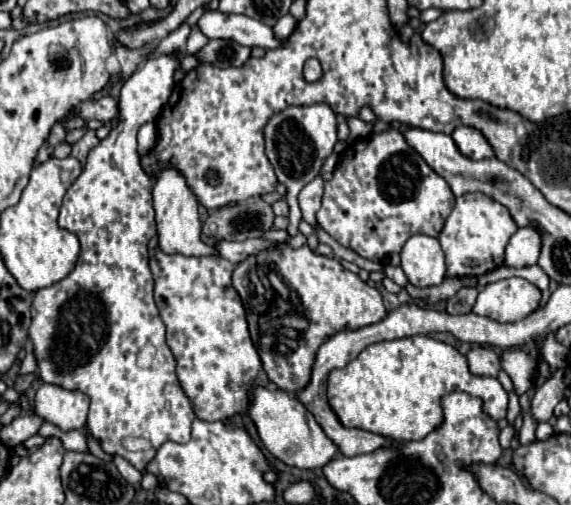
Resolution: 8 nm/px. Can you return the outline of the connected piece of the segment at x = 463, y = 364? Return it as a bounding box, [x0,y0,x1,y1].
[326,335,508,441]

